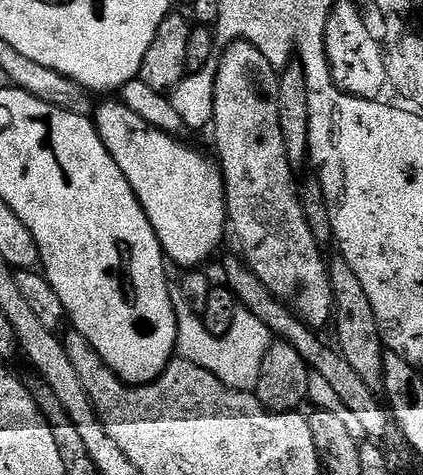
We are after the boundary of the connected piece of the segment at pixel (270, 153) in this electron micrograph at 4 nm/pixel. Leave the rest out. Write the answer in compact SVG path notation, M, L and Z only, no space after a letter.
M235 40L221 49L222 57L217 57L214 68L214 144L218 147L217 163L222 179L226 182L226 218L229 231L238 239L242 247L241 259L268 286L277 300L287 305L291 312L304 324L315 330L331 323L334 315L332 282L327 257L322 257L323 249L316 242L308 226L308 218L302 209L299 185L294 184L295 169L290 167L284 138L280 134L278 121L278 77L279 73L247 40Z

